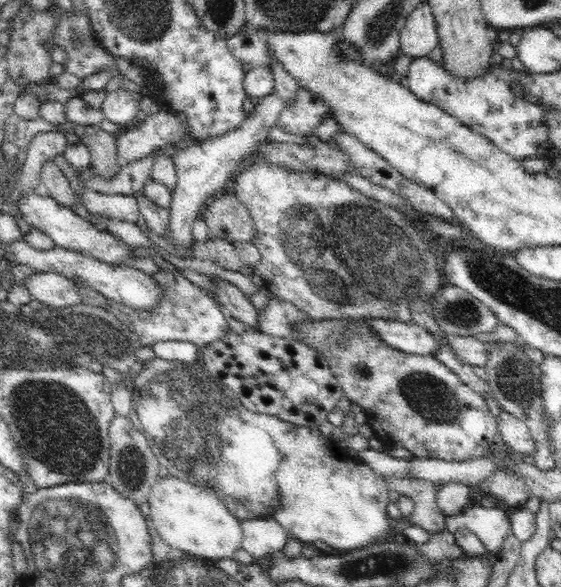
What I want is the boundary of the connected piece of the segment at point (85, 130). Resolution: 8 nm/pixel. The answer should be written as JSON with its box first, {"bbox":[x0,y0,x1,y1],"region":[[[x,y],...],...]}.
{"bbox":[60,122,121,179],"region":[[[64,122],[60,125],[62,132],[74,132],[79,136],[79,143],[88,146],[91,153],[91,166],[103,179],[111,179],[120,169],[121,161],[113,146],[112,134],[100,128],[99,125],[78,125]]]}

